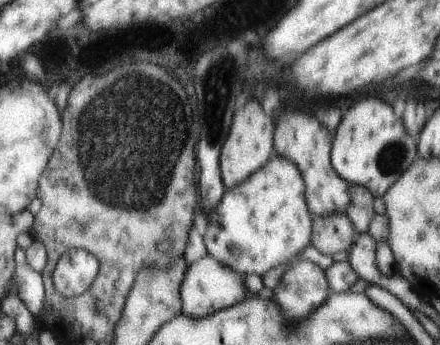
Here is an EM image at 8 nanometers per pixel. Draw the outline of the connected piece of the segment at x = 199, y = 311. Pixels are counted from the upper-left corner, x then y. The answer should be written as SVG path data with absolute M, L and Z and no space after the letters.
M209 254L190 264L184 272L180 284L182 300L182 314L195 319L202 319L214 315L220 310L237 304L247 297L245 276L233 270L229 265L220 263L214 256Z

